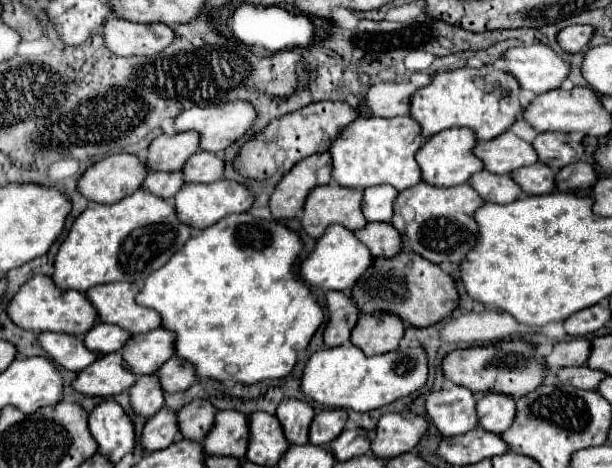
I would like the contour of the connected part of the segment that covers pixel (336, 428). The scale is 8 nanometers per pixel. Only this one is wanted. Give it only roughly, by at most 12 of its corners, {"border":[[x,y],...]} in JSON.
{"border":[[346,410],[318,412],[310,444],[330,444],[342,432]]}

